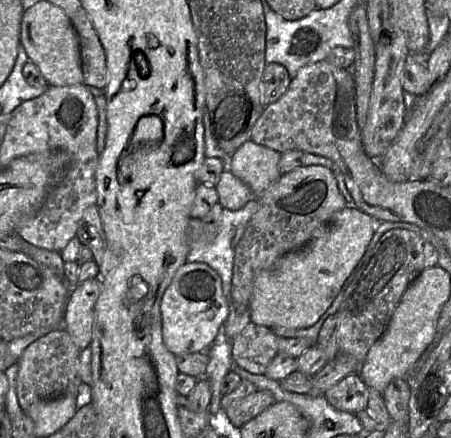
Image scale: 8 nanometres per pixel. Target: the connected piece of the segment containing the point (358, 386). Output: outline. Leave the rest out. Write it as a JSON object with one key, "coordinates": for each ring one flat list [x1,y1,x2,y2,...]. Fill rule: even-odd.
{"coordinates":[[351,374,328,389,324,396,334,408,357,414,367,408,369,388,359,374]]}

